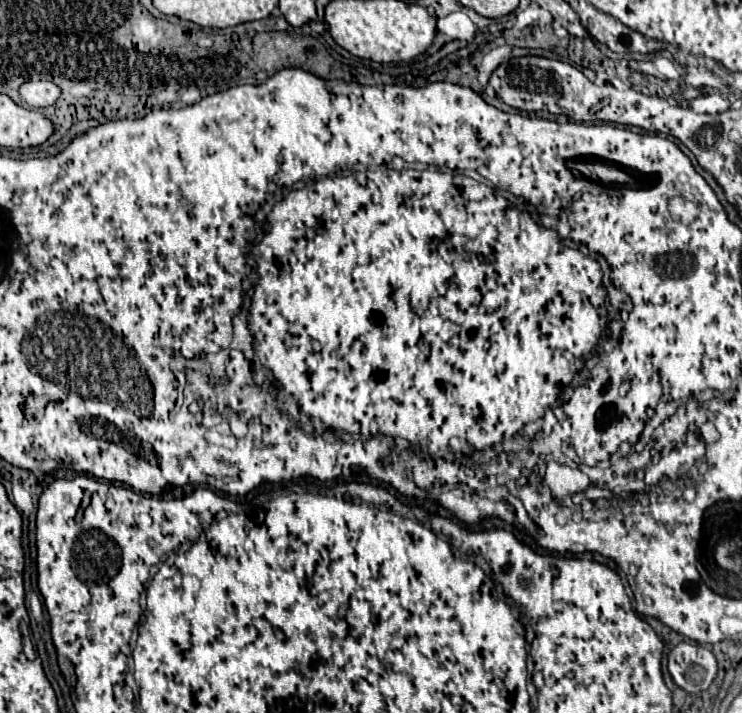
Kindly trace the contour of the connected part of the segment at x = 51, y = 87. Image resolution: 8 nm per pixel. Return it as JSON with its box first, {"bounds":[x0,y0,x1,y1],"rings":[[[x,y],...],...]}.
{"bounds":[20,82,60,108],"rings":[[[26,82],[20,86],[20,96],[32,108],[46,108],[58,100],[60,88],[52,82]]]}

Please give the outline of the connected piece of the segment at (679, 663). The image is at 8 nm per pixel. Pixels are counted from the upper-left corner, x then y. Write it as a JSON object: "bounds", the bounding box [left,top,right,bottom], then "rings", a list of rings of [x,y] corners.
{"bounds":[668,642,718,694],"rings":[[[680,642],[668,654],[668,670],[672,680],[690,694],[700,694],[708,690],[716,678],[718,664],[714,654],[698,644]]]}

